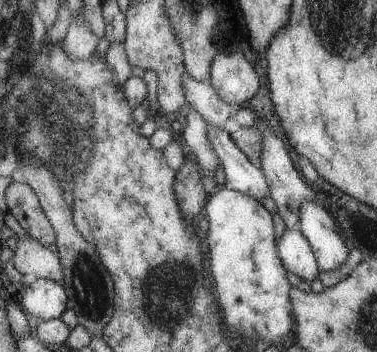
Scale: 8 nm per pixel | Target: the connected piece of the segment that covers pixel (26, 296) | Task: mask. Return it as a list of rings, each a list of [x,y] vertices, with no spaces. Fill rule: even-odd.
[[[36,279],[21,290],[21,310],[32,323],[58,318],[66,309],[67,298],[61,283],[50,279]]]

